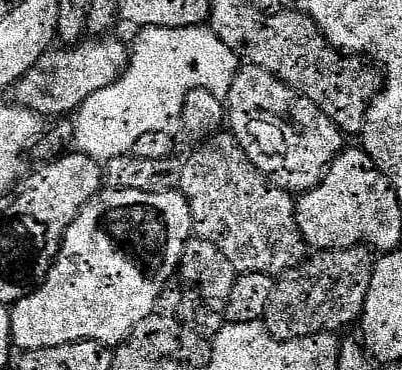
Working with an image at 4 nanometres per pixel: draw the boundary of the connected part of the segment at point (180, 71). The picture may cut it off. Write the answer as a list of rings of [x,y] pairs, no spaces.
[[[208,25],[188,26],[187,28],[163,28],[162,26],[147,26],[140,31],[141,34],[131,48],[131,57],[129,59],[129,67],[125,70],[125,75],[115,84],[111,84],[111,88],[103,88],[99,92],[95,92],[95,96],[87,96],[85,103],[75,111],[75,119],[77,118],[77,130],[72,131],[71,138],[75,143],[76,149],[82,154],[87,154],[98,160],[108,160],[120,156],[120,154],[130,153],[133,145],[139,140],[139,136],[143,136],[146,132],[157,132],[159,130],[169,130],[172,122],[182,117],[184,112],[184,101],[187,96],[195,89],[206,89],[218,96],[228,95],[233,78],[237,75],[239,69],[239,59],[237,54],[231,48],[227,48],[227,44],[223,44],[223,40],[219,40],[219,36],[215,36],[215,32],[209,29]]]

